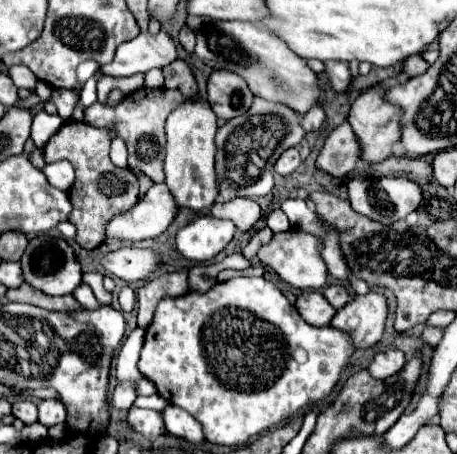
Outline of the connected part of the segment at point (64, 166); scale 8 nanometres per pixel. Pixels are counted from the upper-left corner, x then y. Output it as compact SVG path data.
M56 161L56 163L50 163L46 165L44 169L44 175L48 179L48 183L60 191L68 191L72 187L72 181L74 181L74 169L68 161Z

